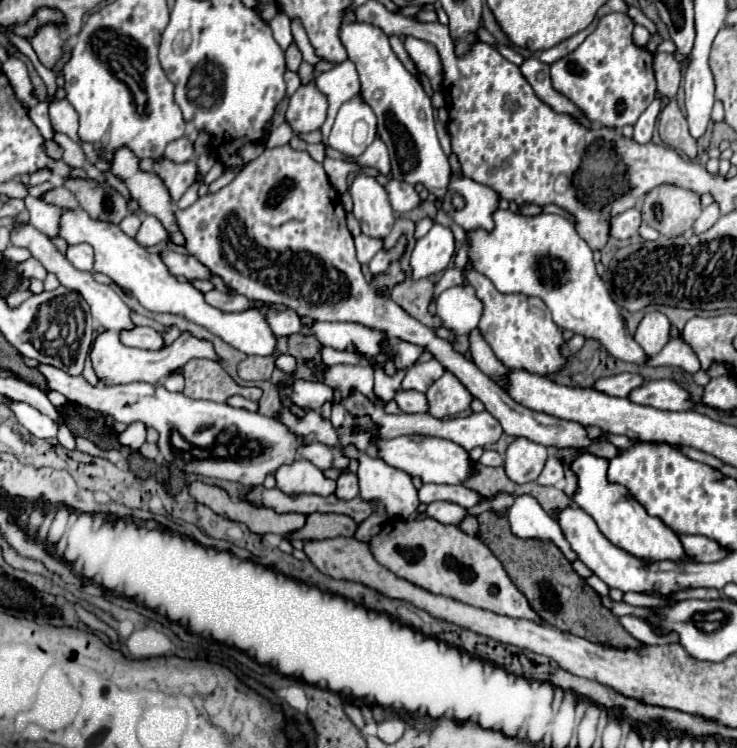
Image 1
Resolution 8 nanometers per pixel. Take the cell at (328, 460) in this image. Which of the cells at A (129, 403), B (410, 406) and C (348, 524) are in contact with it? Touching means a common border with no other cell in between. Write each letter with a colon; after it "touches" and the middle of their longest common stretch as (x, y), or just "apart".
A: touches (300, 447)
B: apart
C: apart

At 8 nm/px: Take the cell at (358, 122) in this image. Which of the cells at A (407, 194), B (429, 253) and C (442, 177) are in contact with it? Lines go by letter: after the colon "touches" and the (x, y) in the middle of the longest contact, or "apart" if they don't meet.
A: apart
B: apart
C: touches (371, 109)

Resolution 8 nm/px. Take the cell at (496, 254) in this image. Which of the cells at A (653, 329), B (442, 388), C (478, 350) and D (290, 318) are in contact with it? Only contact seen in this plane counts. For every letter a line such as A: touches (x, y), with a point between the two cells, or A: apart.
A: touches (639, 345)
B: apart
C: apart
D: apart

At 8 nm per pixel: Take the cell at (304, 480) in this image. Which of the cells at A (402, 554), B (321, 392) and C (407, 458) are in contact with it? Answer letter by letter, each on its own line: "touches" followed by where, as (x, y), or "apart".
A: apart
B: apart
C: apart

